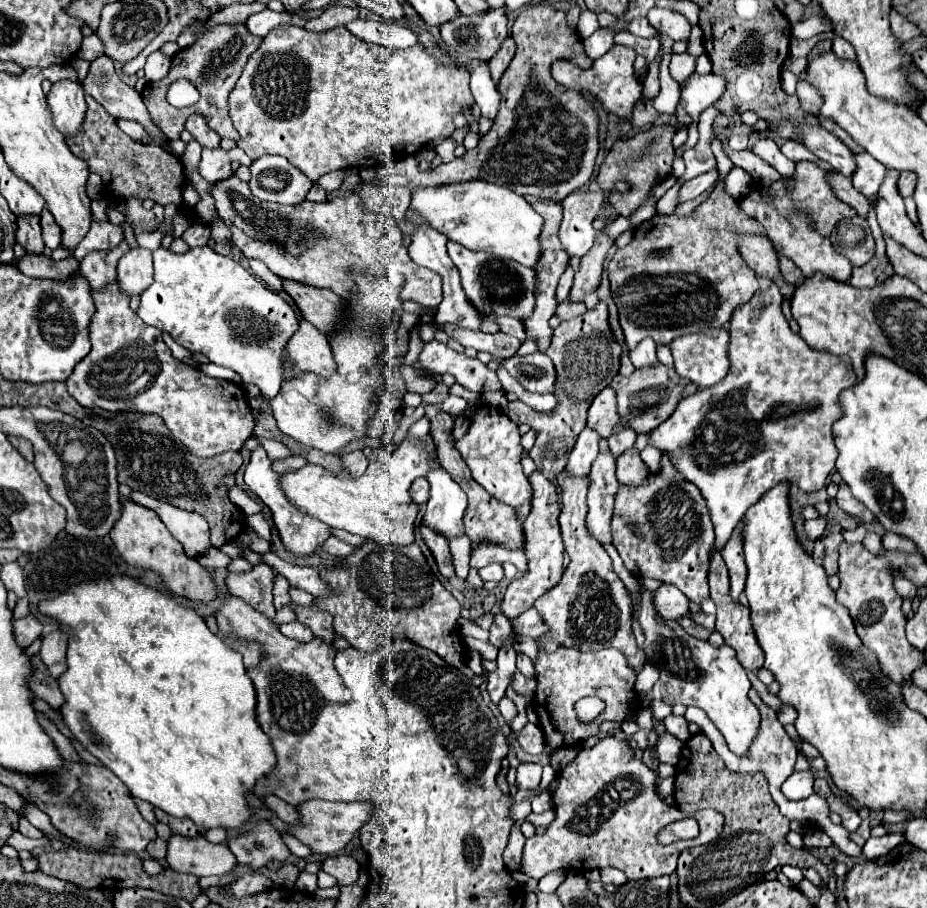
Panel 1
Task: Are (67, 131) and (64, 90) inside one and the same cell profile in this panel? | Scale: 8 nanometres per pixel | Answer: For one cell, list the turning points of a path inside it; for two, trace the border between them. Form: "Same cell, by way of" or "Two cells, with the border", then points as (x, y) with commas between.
Same cell, by way of (65, 119)

